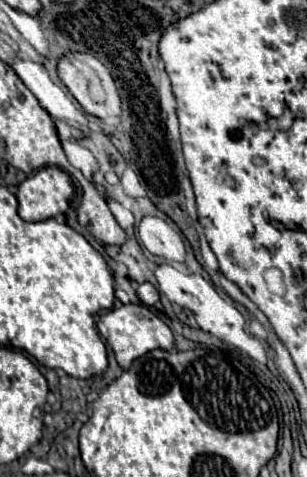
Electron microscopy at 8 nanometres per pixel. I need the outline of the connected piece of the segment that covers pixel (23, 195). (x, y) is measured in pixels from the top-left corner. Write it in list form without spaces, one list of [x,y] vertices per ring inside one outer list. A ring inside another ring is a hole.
[[[43,167],[17,187],[19,217],[23,221],[43,221],[63,215],[73,195],[71,179],[59,167]]]

